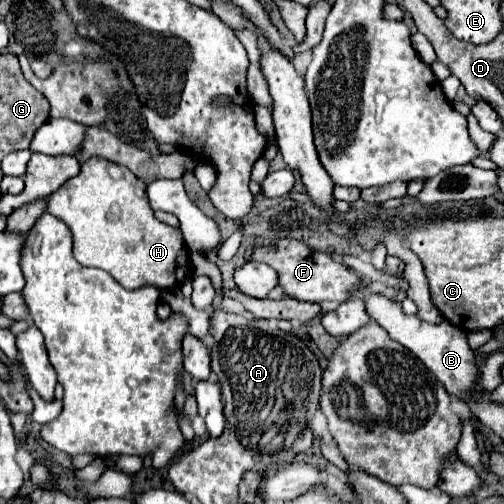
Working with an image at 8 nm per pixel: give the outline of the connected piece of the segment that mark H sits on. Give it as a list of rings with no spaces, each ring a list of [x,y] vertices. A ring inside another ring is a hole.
[[[91,158],[81,164],[81,172],[67,180],[57,192],[49,196],[47,212],[63,220],[73,232],[73,254],[83,266],[93,266],[109,272],[123,288],[135,290],[145,284],[155,288],[179,288],[191,276],[191,264],[185,250],[183,236],[177,228],[159,222],[153,216],[145,196],[145,182],[141,182],[125,166],[113,164],[103,158]]]

